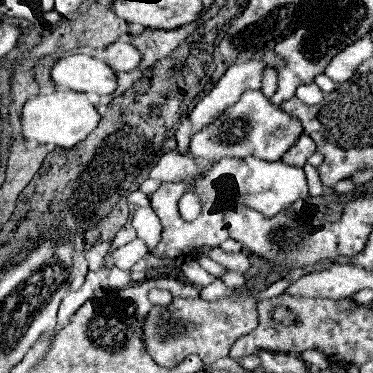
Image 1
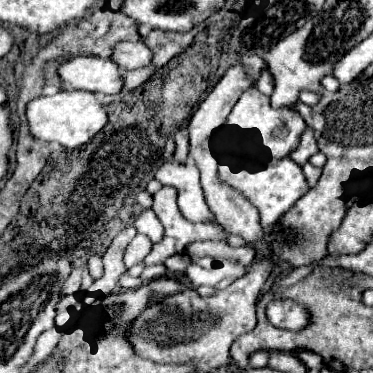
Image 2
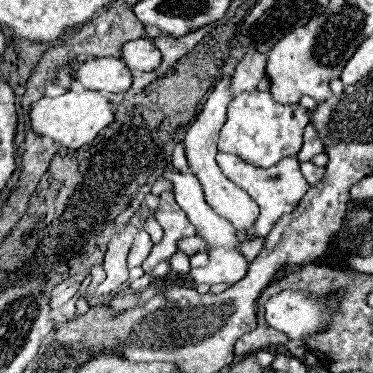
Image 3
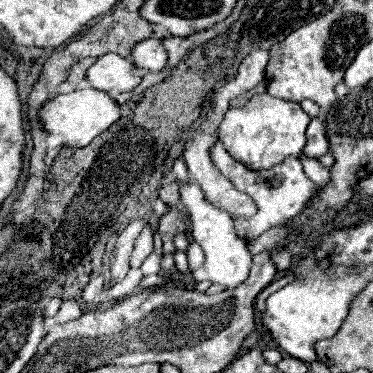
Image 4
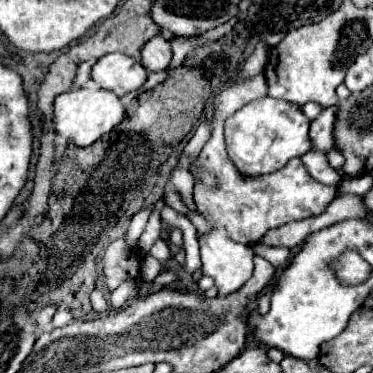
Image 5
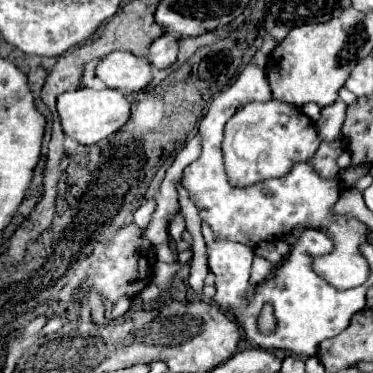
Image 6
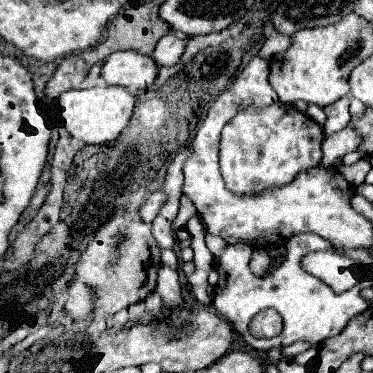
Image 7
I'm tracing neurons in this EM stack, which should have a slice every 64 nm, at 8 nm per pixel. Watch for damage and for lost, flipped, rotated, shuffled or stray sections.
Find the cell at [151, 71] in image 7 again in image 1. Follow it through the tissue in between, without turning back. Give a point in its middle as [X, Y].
[86, 74]

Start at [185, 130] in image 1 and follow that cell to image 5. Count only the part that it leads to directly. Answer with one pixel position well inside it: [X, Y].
[181, 179]

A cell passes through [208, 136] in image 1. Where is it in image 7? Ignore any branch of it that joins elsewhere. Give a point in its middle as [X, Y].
[260, 149]

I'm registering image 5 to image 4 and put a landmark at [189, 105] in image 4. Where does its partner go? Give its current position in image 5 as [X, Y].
[189, 105]

